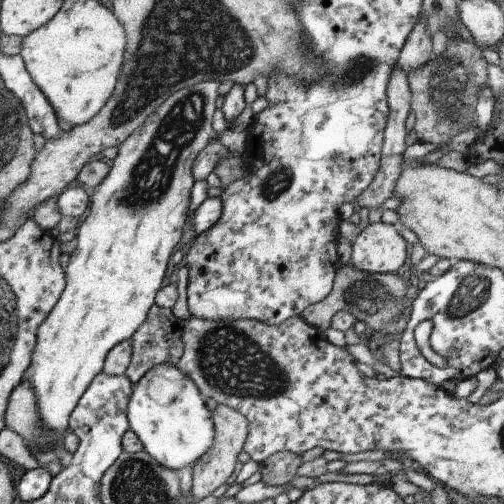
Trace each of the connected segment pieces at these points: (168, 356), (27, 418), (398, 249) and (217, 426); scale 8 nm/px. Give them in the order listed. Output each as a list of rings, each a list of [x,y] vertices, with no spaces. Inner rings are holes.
[[[155,303],[149,307],[145,320],[130,336],[132,340],[132,353],[124,373],[125,376],[128,376],[132,386],[147,372],[147,369],[150,369],[152,366],[163,363],[177,364],[184,347],[180,339],[181,331],[182,324],[180,320],[171,313],[171,309],[157,306]]]
[[[21,379],[20,383],[8,396],[4,412],[5,428],[16,432],[21,438],[23,438],[28,450],[30,451],[30,455],[33,456],[39,464],[42,464],[43,467],[47,466],[47,464],[51,464],[51,462],[57,462],[60,470],[63,470],[72,458],[72,453],[65,451],[65,448],[63,447],[63,438],[71,433],[70,429],[67,428],[58,437],[54,437],[52,432],[41,420],[37,401],[31,381]]]
[[[369,223],[353,240],[351,244],[351,254],[348,262],[357,270],[365,270],[365,272],[387,272],[395,273],[397,268],[405,262],[407,256],[407,243],[401,237],[396,229],[396,224]]]
[[[217,405],[212,413],[214,439],[205,455],[197,459],[192,467],[192,481],[189,494],[191,502],[199,501],[209,496],[215,488],[221,486],[235,470],[237,454],[241,452],[248,433],[248,422],[244,416],[227,405]]]

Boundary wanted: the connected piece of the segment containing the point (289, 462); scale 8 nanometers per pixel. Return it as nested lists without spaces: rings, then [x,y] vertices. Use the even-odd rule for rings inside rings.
[[[279,451],[268,456],[263,462],[257,463],[261,481],[269,486],[284,486],[296,476],[301,464],[298,454],[289,451]]]

